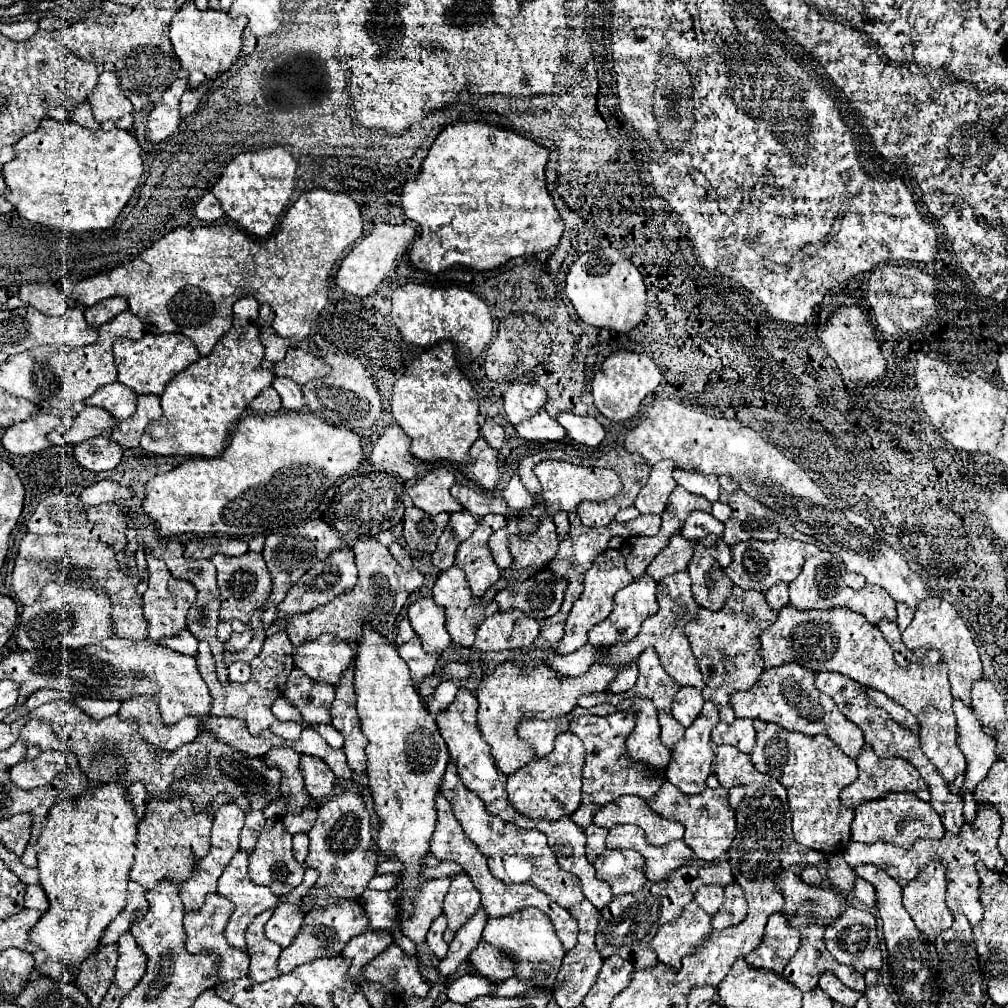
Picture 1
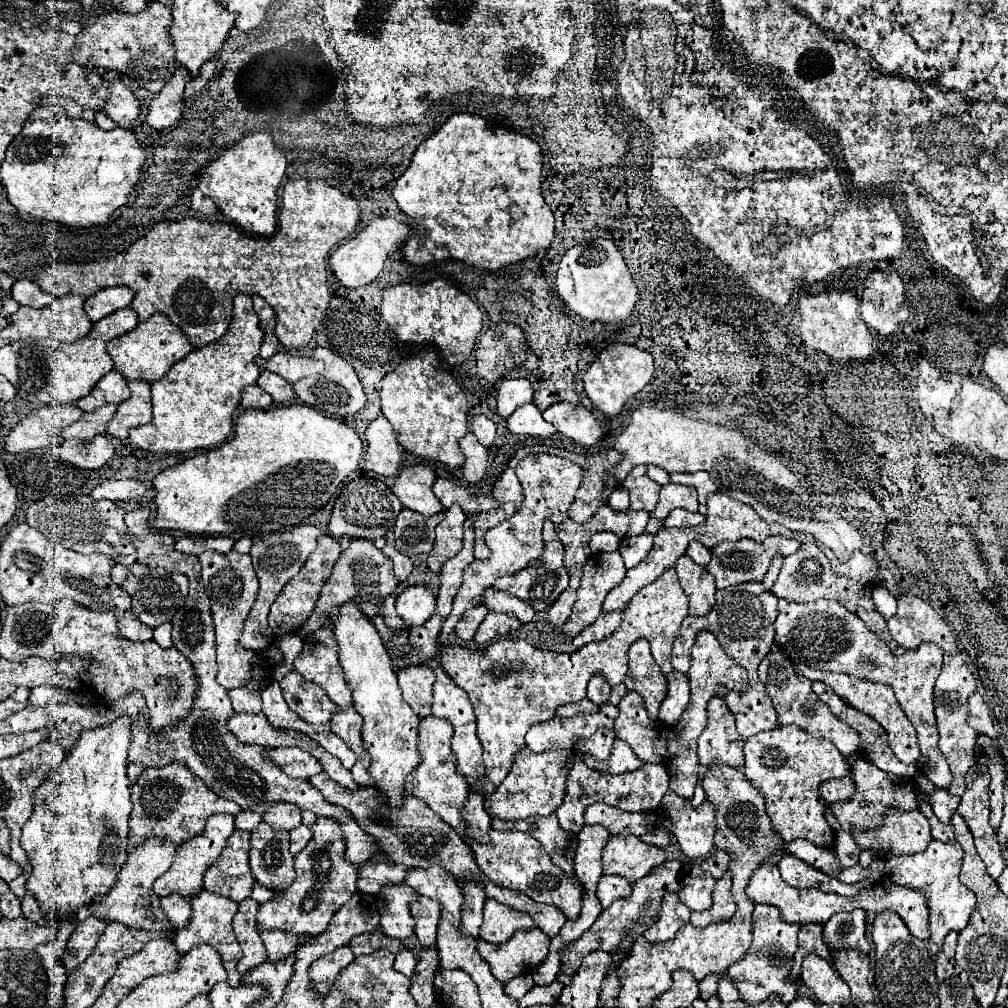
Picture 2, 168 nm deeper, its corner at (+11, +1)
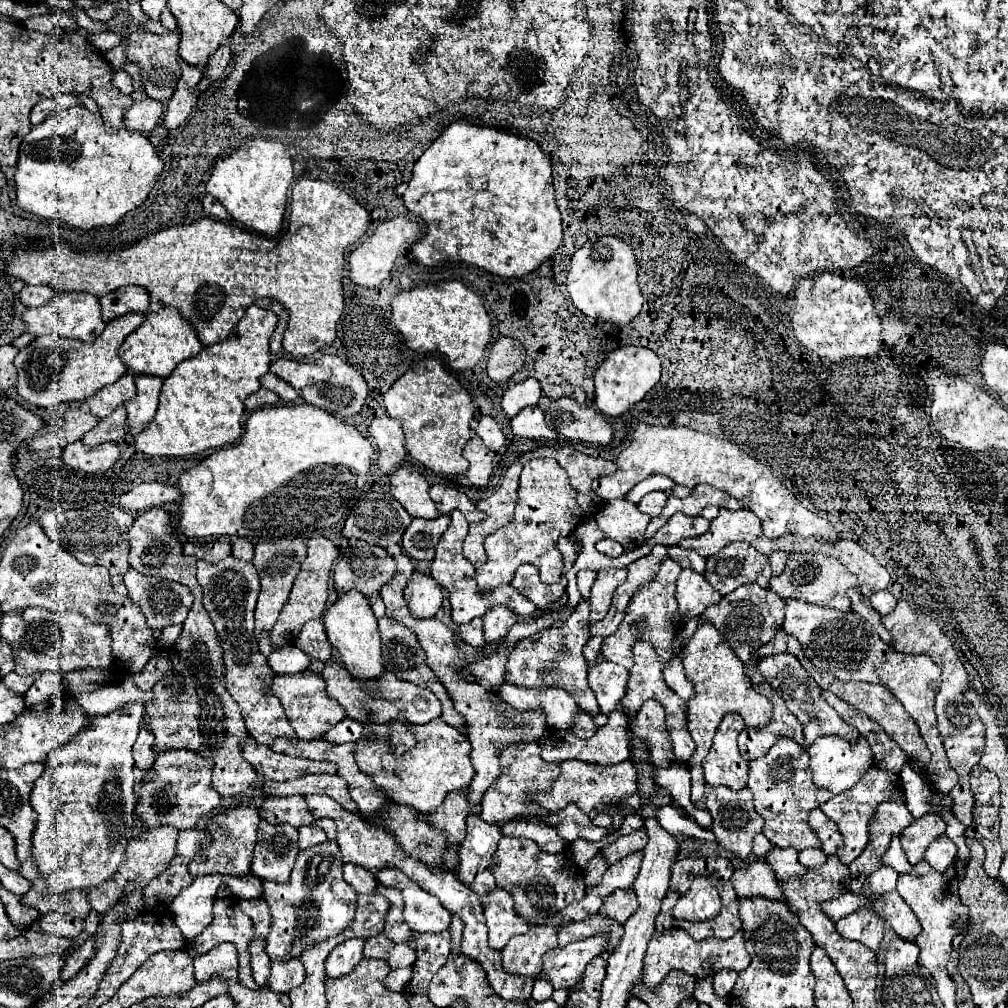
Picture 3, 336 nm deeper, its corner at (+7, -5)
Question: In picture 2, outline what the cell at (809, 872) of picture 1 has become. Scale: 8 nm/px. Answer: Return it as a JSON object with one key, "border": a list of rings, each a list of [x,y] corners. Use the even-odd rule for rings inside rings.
{"border":[[[785,854],[783,860],[779,862],[779,870],[781,870],[781,878],[789,884],[789,886],[795,886],[795,888],[815,888],[815,890],[821,890],[821,892],[832,892],[840,894],[842,896],[853,896],[853,894],[859,894],[859,890],[867,890],[875,884],[873,878],[865,878],[865,880],[859,880],[855,884],[845,884],[836,877],[827,876],[827,874],[805,864],[803,860],[791,856],[791,854]]]}

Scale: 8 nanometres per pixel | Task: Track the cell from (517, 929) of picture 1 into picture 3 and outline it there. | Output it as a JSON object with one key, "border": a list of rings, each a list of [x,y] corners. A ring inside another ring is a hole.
{"border":[[[493,888],[485,898],[485,918],[489,928],[489,946],[493,950],[503,950],[505,944],[529,930],[529,924],[513,910],[513,898],[503,888]]]}

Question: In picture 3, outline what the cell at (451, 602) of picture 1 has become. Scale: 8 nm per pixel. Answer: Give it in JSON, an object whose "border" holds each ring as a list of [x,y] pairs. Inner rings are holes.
{"border":[[[473,618],[469,624],[459,626],[459,636],[463,642],[471,644],[473,648],[483,648],[485,640],[483,640],[483,622],[481,618]]]}

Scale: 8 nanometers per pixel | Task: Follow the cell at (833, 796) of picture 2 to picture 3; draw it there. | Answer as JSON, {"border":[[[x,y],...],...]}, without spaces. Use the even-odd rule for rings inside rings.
{"border":[[[873,766],[873,768],[867,770],[867,774],[853,788],[849,788],[843,794],[833,796],[829,802],[825,802],[821,806],[821,810],[839,826],[839,830],[843,834],[845,848],[837,854],[841,862],[849,864],[849,862],[853,862],[865,850],[865,844],[869,842],[869,826],[873,822],[877,806],[881,802],[885,802],[885,800],[897,800],[897,798],[905,800],[903,782],[901,782],[899,774],[893,774],[893,772],[887,772],[887,770],[881,770],[881,768]]]}

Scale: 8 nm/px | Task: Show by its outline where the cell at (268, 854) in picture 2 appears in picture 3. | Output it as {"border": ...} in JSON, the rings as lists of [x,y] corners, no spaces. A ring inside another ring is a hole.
{"border":[[[265,820],[259,822],[251,870],[261,880],[285,882],[291,874],[297,854],[297,828],[291,824],[273,826]]]}

